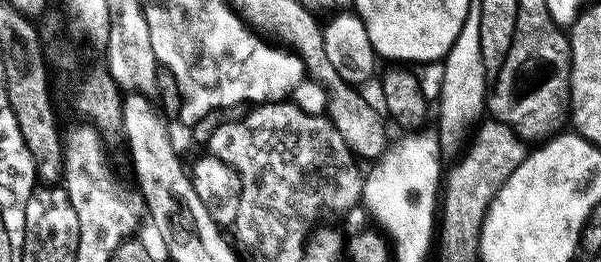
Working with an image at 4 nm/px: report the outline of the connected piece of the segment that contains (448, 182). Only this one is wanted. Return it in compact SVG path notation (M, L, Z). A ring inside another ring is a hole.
M486 119L479 129L478 127L479 125L473 130L465 146L466 154L451 169L449 166L444 177L440 219L446 223L446 241L470 241L470 245L474 245L474 241L480 243L482 224L494 202L495 193L500 191L508 175L516 171L516 167L526 158L528 152L527 146L512 126Z

